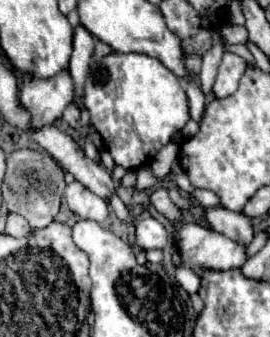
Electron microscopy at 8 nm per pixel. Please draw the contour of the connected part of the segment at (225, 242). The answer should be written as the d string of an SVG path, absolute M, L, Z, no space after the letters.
M182 224L176 236L180 240L182 262L196 272L200 272L200 268L240 268L248 258L244 244L198 224Z

